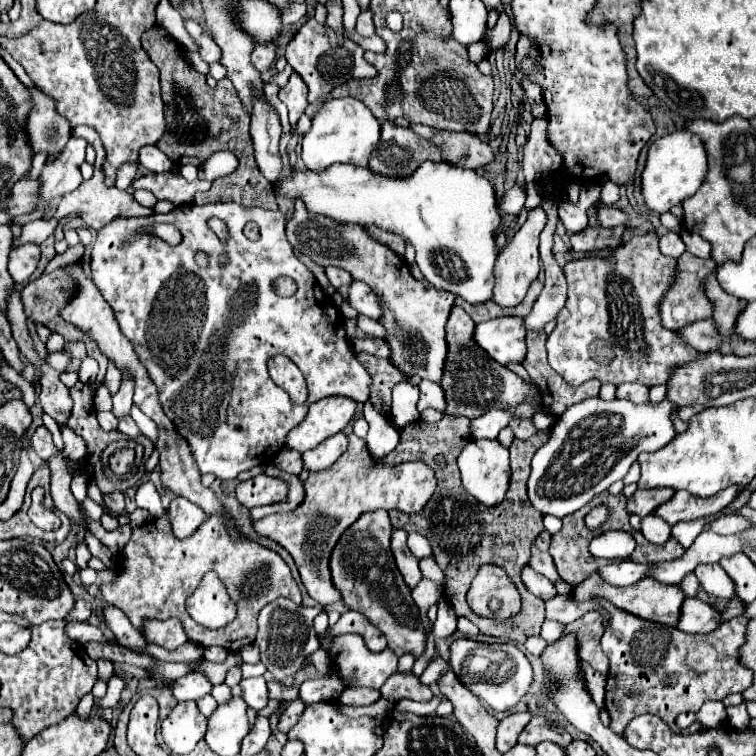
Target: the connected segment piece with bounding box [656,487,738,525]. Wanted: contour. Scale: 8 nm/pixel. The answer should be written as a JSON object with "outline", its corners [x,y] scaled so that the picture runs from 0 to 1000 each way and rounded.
{"outline":[[[963,644],[952,649],[952,655],[942,655],[942,657],[921,657],[913,655],[910,649],[894,649],[884,665],[868,673],[868,679],[878,684],[886,694],[892,694],[894,689],[902,687],[923,687],[931,681],[944,681],[952,673],[958,673],[963,665],[968,665],[974,655],[976,655],[976,644]]]}

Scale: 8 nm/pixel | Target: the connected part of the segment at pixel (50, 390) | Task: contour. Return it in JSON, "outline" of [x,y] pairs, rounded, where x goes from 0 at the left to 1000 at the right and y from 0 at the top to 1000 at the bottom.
{"outline":[[[56,483],[53,496],[53,536],[74,560],[87,560],[95,546],[95,525],[90,512],[79,504],[79,496],[69,485]]]}

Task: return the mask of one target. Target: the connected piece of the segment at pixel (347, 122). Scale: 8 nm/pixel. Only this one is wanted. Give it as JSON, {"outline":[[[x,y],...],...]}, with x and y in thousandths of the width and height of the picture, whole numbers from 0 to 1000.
{"outline":[[[434,131],[423,147],[413,155],[413,168],[399,184],[399,213],[407,224],[423,226],[439,216],[468,216],[487,218],[489,202],[503,184],[503,160],[489,149],[489,144],[468,131]]]}

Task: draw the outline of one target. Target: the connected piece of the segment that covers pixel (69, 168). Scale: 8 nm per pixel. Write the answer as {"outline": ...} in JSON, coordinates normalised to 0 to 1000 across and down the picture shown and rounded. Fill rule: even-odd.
{"outline":[[[93,181],[85,200],[69,213],[61,216],[50,239],[50,255],[48,255],[48,279],[63,276],[66,266],[74,261],[82,261],[90,253],[98,253],[108,242],[106,218],[114,205],[114,187],[106,181]]]}

